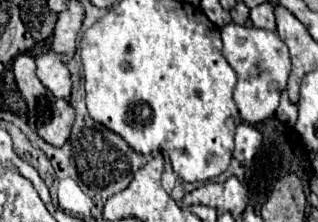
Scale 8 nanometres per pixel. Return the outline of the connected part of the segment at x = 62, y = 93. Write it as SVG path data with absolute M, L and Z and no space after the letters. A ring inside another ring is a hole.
M48 51L36 59L36 75L42 85L54 93L54 97L62 97L66 101L70 99L70 73L54 51Z

